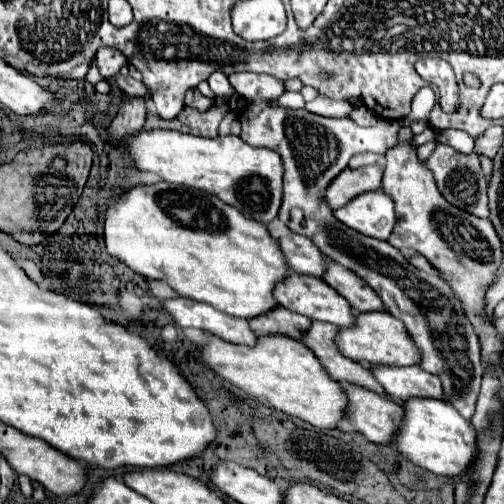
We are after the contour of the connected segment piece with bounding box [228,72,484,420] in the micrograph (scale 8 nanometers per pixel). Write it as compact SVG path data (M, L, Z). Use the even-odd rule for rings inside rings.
M236 72L230 74L228 80L238 94L252 102L246 112L240 112L240 138L254 148L270 148L284 160L284 200L278 218L292 232L310 238L324 256L358 274L382 298L388 312L404 322L412 340L422 350L420 366L442 380L450 404L466 420L470 420L474 414L474 404L480 392L484 370L478 338L456 294L440 276L432 276L410 266L400 250L396 250L388 242L366 238L352 228L346 228L340 220L336 220L330 206L324 204L326 184L330 184L330 180L334 180L334 176L338 176L338 172L348 166L348 160L354 154L386 154L396 144L394 122L378 120L376 126L360 128L350 118L328 120L306 110L272 108L268 106L268 100L284 94L282 80L254 72ZM292 208L300 208L304 212L304 222L290 222Z

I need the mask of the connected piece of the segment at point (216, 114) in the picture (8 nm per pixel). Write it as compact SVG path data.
M212 106L208 112L198 112L192 108L184 108L180 112L180 120L188 124L196 134L206 138L218 136L218 124L228 114L228 106Z

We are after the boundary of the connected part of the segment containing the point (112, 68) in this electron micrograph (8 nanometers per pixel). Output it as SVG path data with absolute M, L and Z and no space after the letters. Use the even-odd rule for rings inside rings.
M100 48L98 54L96 54L96 64L98 64L98 70L100 70L102 78L108 80L108 78L116 76L120 72L120 68L128 64L128 60L116 48Z

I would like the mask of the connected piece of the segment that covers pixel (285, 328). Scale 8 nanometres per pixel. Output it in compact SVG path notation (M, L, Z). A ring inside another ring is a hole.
M282 306L250 320L250 328L256 336L276 336L278 334L278 336L288 336L294 340L302 340L302 332L306 332L310 324L312 324L310 318L290 312Z

